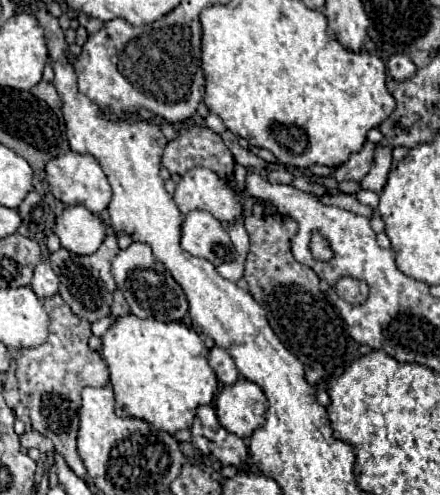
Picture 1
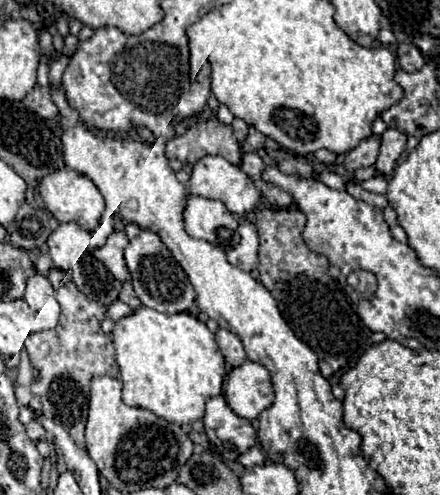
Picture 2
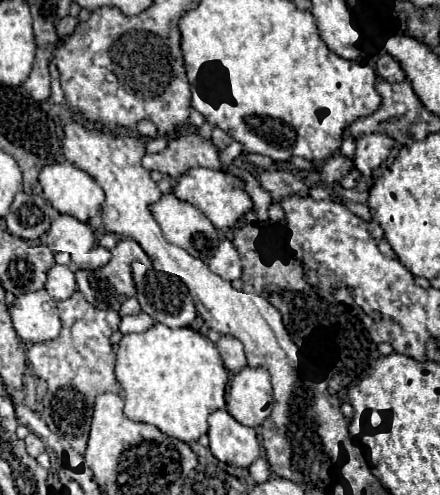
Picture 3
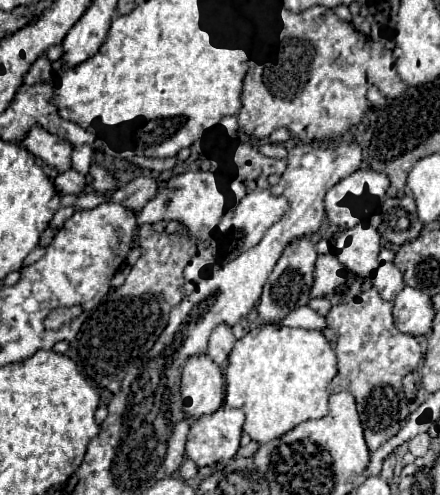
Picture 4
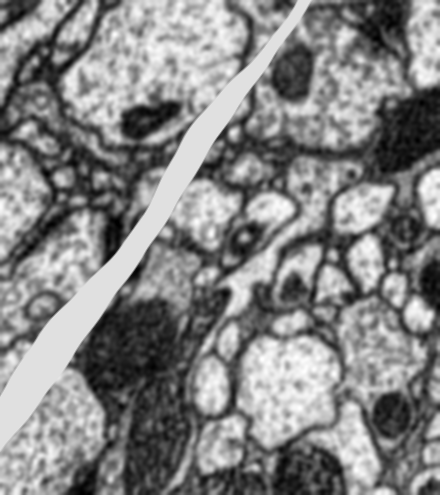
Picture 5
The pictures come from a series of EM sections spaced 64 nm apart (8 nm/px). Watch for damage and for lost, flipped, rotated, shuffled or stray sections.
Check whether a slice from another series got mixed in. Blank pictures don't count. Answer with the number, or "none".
none

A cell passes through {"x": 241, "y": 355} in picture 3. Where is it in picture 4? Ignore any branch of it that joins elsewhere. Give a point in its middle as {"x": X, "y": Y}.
{"x": 220, "y": 342}

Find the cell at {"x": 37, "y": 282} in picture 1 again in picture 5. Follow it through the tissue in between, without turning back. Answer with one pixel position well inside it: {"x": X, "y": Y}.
{"x": 394, "y": 288}

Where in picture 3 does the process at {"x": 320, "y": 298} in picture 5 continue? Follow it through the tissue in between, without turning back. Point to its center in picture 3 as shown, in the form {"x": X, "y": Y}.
{"x": 106, "y": 288}

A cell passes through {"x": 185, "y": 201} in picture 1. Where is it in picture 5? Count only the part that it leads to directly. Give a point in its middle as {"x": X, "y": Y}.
{"x": 203, "y": 209}

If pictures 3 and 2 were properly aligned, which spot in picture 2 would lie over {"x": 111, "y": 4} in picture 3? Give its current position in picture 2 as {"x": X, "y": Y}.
{"x": 113, "y": 18}

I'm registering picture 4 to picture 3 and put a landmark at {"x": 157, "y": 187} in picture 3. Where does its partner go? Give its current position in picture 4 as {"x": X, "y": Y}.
{"x": 271, "y": 189}

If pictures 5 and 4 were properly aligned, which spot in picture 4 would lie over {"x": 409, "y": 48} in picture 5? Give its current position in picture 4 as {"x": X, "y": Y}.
{"x": 400, "y": 41}

